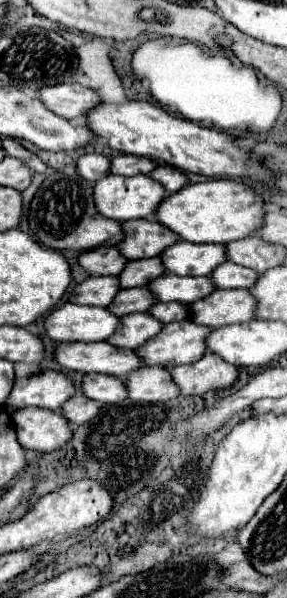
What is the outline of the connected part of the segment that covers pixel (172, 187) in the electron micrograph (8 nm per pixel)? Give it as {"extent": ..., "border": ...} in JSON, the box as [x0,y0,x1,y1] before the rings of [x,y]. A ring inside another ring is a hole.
{"extent":[152,165,188,193],"border":[[[158,165],[158,167],[152,171],[152,177],[154,177],[158,183],[162,183],[168,193],[176,193],[176,191],[180,191],[184,185],[188,185],[186,173],[182,173],[182,171],[176,169],[176,167],[170,167],[170,165]]]}

